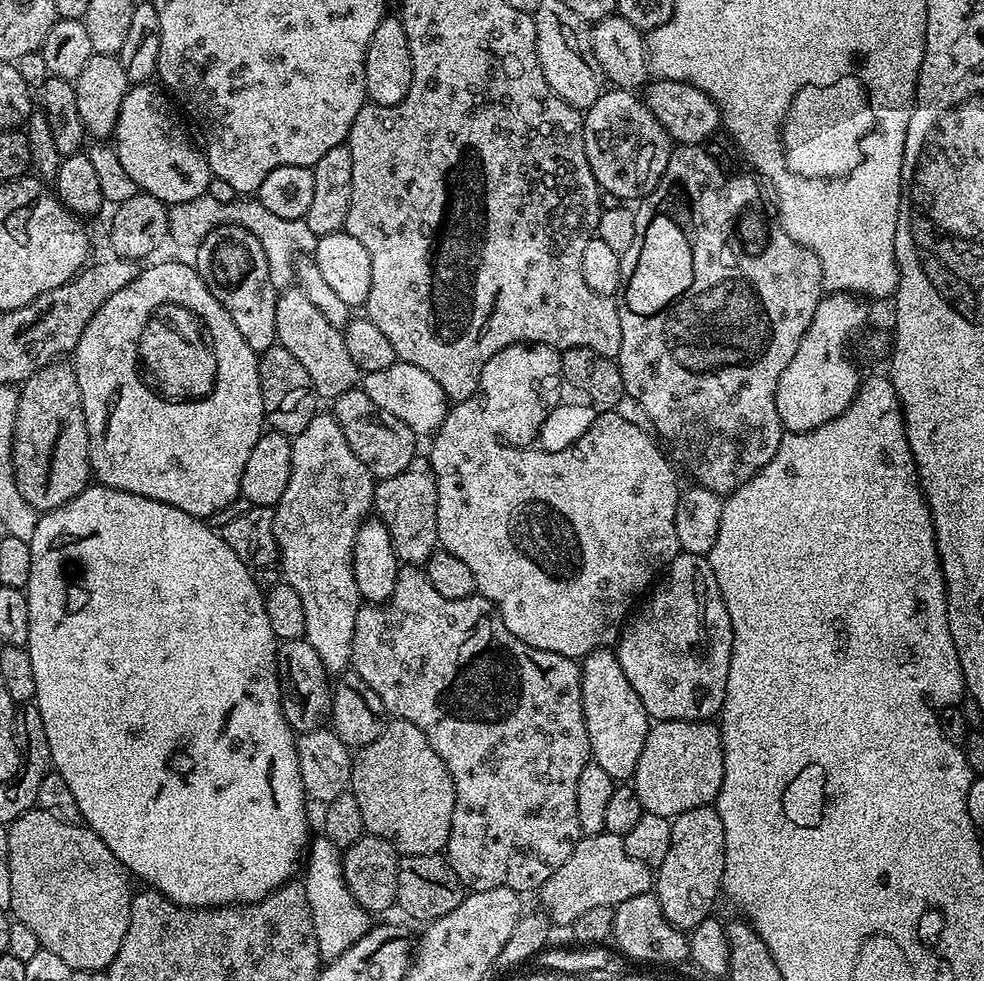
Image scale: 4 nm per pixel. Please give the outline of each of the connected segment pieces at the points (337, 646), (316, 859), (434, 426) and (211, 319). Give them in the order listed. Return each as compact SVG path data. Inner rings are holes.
M316 415L306 430L291 437L291 442L290 482L286 482L286 494L282 494L274 506L278 567L283 583L294 586L294 590L298 590L298 598L302 598L302 608L306 610L304 635L310 646L318 650L318 658L322 658L329 673L340 674L349 667L352 659L354 622L362 607L358 582L354 582L352 547L358 530L373 511L372 495L376 489L376 480L368 465L361 462L354 450L350 450L346 434L335 415Z
M323 834L317 835L317 840L315 837L311 841L306 852L308 873L302 877L302 883L318 938L320 958L324 962L338 958L338 954L350 950L350 946L354 946L354 942L365 936L370 927L369 911L355 900L344 881L341 857L342 849Z
M397 362L386 366L386 370L363 373L362 387L366 398L370 398L372 404L406 422L406 426L410 426L410 430L416 433L417 437L431 437L448 417L448 395L444 393L442 386L438 386L438 382L434 382L434 378L430 378L430 374L426 374L426 370L421 370L419 366Z
M168 260L165 264L154 265L153 268L145 267L134 282L122 286L122 290L118 290L118 294L109 298L100 307L98 314L94 314L90 326L86 326L74 353L74 367L86 414L88 457L95 479L99 483L114 490L138 494L142 498L166 502L178 510L186 510L186 514L201 518L207 518L216 511L223 510L240 496L242 470L246 470L250 450L254 450L254 442L258 442L266 424L260 389L260 362L257 352L246 346L246 338L238 334L238 326L234 326L230 314L226 314L218 298L210 294L206 282L202 282L191 263L179 264L176 260Z

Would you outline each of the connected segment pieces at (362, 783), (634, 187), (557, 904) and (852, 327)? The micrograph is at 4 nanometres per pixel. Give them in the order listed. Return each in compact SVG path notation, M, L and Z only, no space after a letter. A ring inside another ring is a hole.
M397 719L385 723L382 734L353 755L350 791L362 810L365 833L385 839L400 856L435 856L447 849L456 805L454 782L418 726Z
M605 90L601 92L598 102L591 104L583 113L583 118L586 158L601 189L612 198L617 192L624 192L624 202L639 201L636 192L643 192L645 196L650 195L666 170L666 162L672 157L674 141L668 137L666 130L662 130L662 122L654 118L643 99L631 91Z
M602 831L593 836L581 835L574 850L570 850L570 858L566 858L566 862L562 862L562 866L558 866L558 870L554 870L554 874L550 874L550 878L546 878L546 882L538 889L538 897L540 896L541 902L544 903L543 911L553 925L571 926L585 910L590 910L594 906L606 906L613 909L617 904L626 902L626 898L646 894L653 891L653 888L653 869L647 868L642 862L638 862L635 858L630 858L630 854L626 854L622 836Z
M833 292L825 295L818 310L814 310L814 318L776 387L776 409L788 432L814 430L838 418L852 405L862 375L847 356L848 339L868 320L868 308L863 303L867 304L859 295Z

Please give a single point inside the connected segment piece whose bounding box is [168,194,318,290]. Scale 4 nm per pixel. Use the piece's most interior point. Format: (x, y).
(188, 223)

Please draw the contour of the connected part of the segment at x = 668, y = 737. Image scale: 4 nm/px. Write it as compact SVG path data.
M657 720L646 734L646 746L642 746L642 754L630 784L636 789L638 802L642 802L645 812L675 818L686 810L715 805L716 796L722 790L723 773L722 738L715 723L707 720Z

